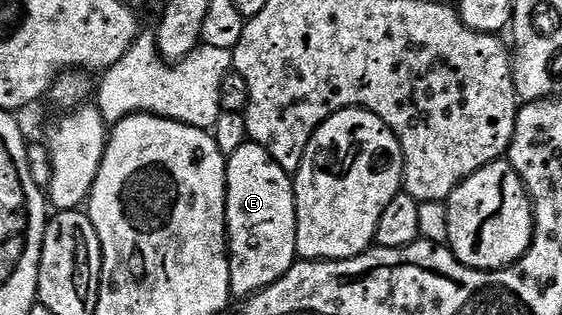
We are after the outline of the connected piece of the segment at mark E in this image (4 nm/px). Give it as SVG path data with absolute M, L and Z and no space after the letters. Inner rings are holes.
M252 142L228 153L225 169L225 226L231 270L229 290L234 297L244 298L283 278L299 259L294 177L282 170L266 148Z

